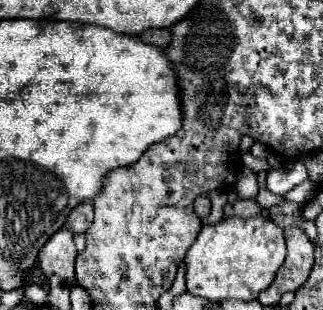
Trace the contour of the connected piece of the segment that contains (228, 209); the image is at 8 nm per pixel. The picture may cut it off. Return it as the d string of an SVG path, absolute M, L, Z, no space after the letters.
M237 199L233 205L225 205L225 217L251 217L251 215L261 215L267 211L263 211L263 207L255 201L255 199L247 199L247 201L241 201Z

